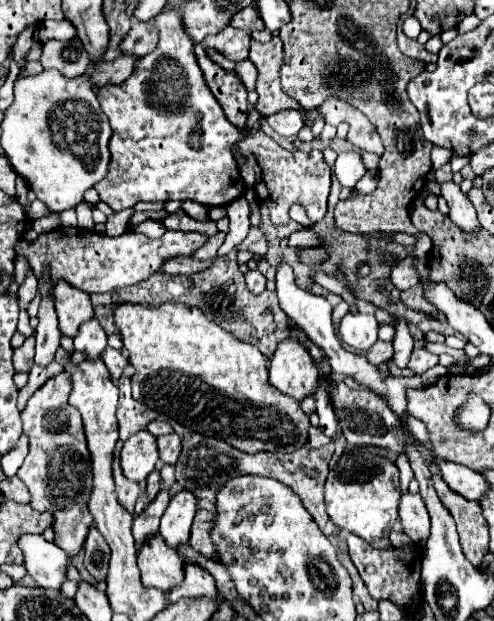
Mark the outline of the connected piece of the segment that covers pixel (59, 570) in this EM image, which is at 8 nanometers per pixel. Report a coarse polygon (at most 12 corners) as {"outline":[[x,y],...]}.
{"outline":[[20,536],[36,586],[60,590],[68,556],[44,536]]}

